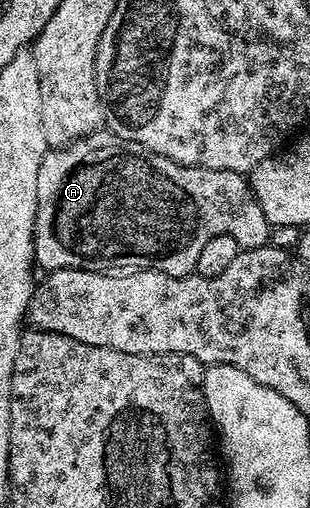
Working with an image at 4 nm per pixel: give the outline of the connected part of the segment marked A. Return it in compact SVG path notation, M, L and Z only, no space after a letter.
M95 131L95 132L93 132L93 133L90 133L90 134L88 134L88 136L86 136L86 137L82 137L82 138L80 138L80 140L78 140L78 141L73 141L73 142L72 142L72 144L70 144L70 145L63 145L63 146L61 146L61 147L54 147L54 148L51 148L51 149L50 149L50 150L49 150L49 152L47 152L47 154L46 154L46 158L45 158L45 159L44 159L44 160L42 160L42 162L41 162L41 163L40 163L40 171L39 171L39 172L38 172L38 174L37 174L37 175L36 175L36 227L35 227L35 228L34 228L34 260L35 260L35 262L36 262L36 265L37 265L37 268L38 268L38 269L39 269L39 270L42 270L42 271L53 271L53 270L55 270L55 269L87 269L87 270L88 270L88 271L96 271L96 272L97 272L97 273L101 273L101 272L103 272L103 270L105 270L105 269L106 269L106 268L107 268L107 267L114 267L114 266L110 266L110 265L122 265L122 266L118 266L118 267L121 267L121 268L122 268L122 269L123 269L123 270L126 270L126 271L133 271L133 270L135 270L135 269L155 269L155 270L156 270L156 271L160 271L160 272L161 272L161 273L163 273L163 274L164 274L164 275L168 275L168 276L169 276L169 277L188 277L188 276L191 276L191 274L193 274L193 273L194 273L194 272L195 272L195 270L196 270L196 259L200 259L200 251L201 251L201 249L203 249L203 248L204 248L204 243L208 243L208 239L216 239L216 235L232 235L232 239L236 239L236 243L237 243L237 244L238 244L238 248L239 248L239 250L244 250L244 249L258 249L258 248L259 248L259 247L260 247L260 246L261 246L261 245L264 245L264 244L267 244L267 242L269 242L269 241L270 241L270 240L271 240L271 237L272 237L272 226L271 226L271 223L270 223L270 221L269 221L269 220L268 220L268 218L267 218L267 217L266 217L266 216L265 216L265 215L264 215L264 211L260 211L260 203L259 203L259 202L258 202L258 200L257 200L257 199L256 199L256 195L255 195L255 194L254 194L254 193L253 193L253 191L251 191L251 190L250 190L250 182L249 182L249 180L247 180L247 178L246 178L246 177L245 177L245 176L243 176L243 174L240 174L240 173L237 173L237 172L236 172L236 171L216 171L216 170L215 170L215 169L202 169L202 168L200 168L200 167L199 167L199 166L198 166L198 165L181 165L181 164L180 164L180 163L176 163L176 162L175 162L175 161L173 161L173 160L172 160L172 159L168 159L168 158L167 158L167 157L165 157L165 156L164 156L164 155L156 155L156 151L148 151L148 147L140 147L140 143L132 143L132 142L131 142L131 141L129 141L129 140L128 140L128 139L120 139L120 135L116 135L116 134L115 134L115 133L112 133L112 132L109 132L109 131Z

